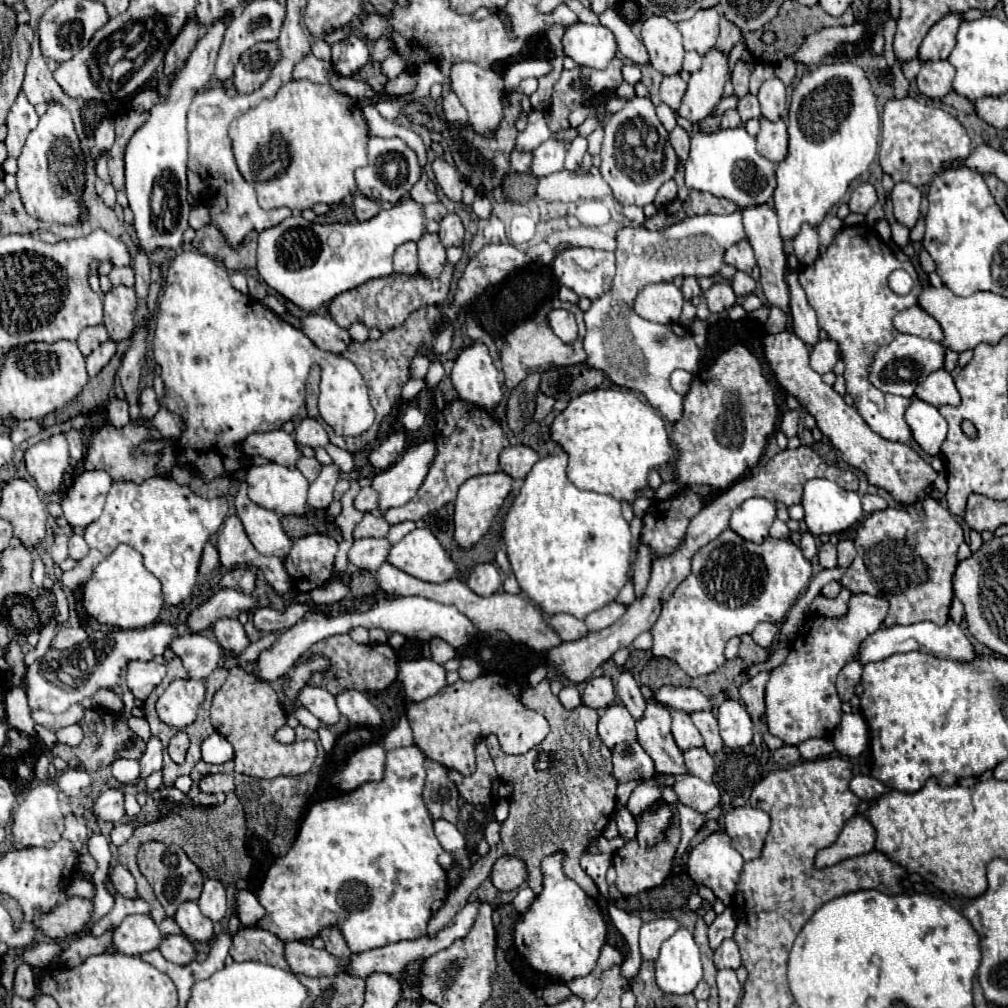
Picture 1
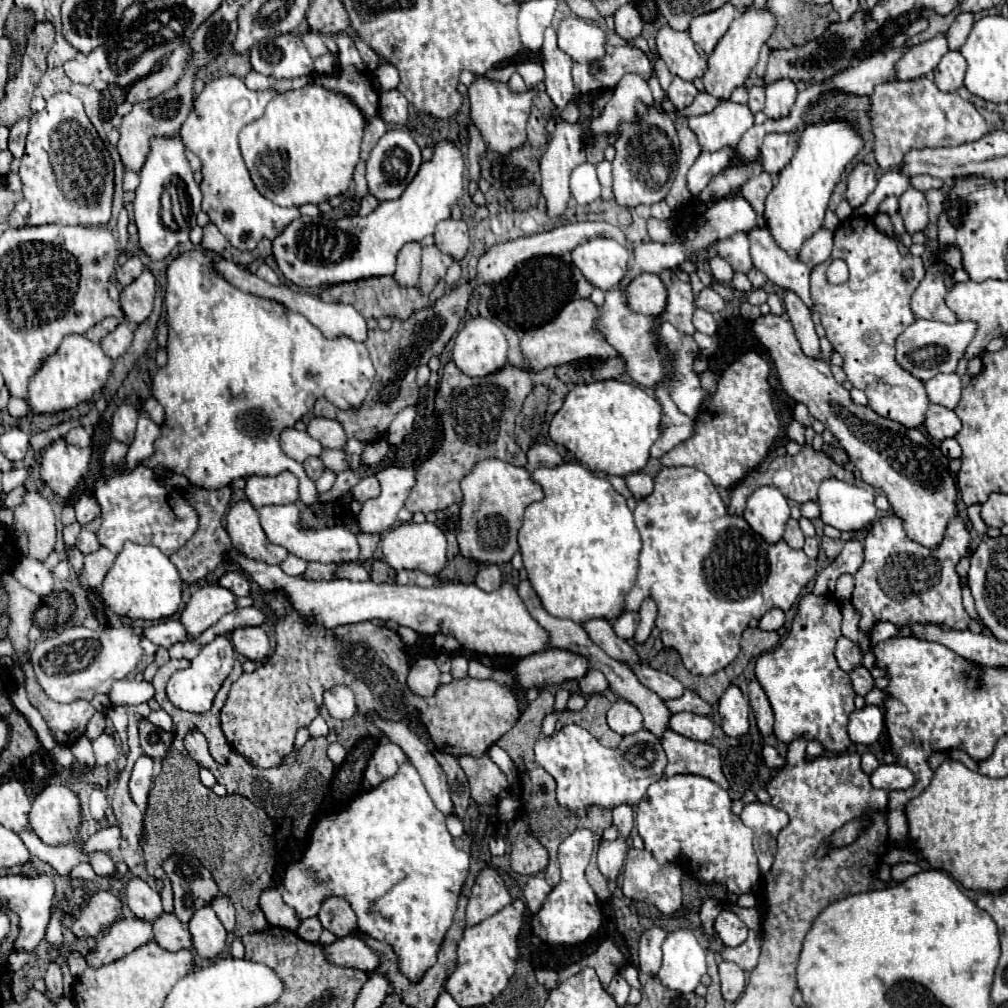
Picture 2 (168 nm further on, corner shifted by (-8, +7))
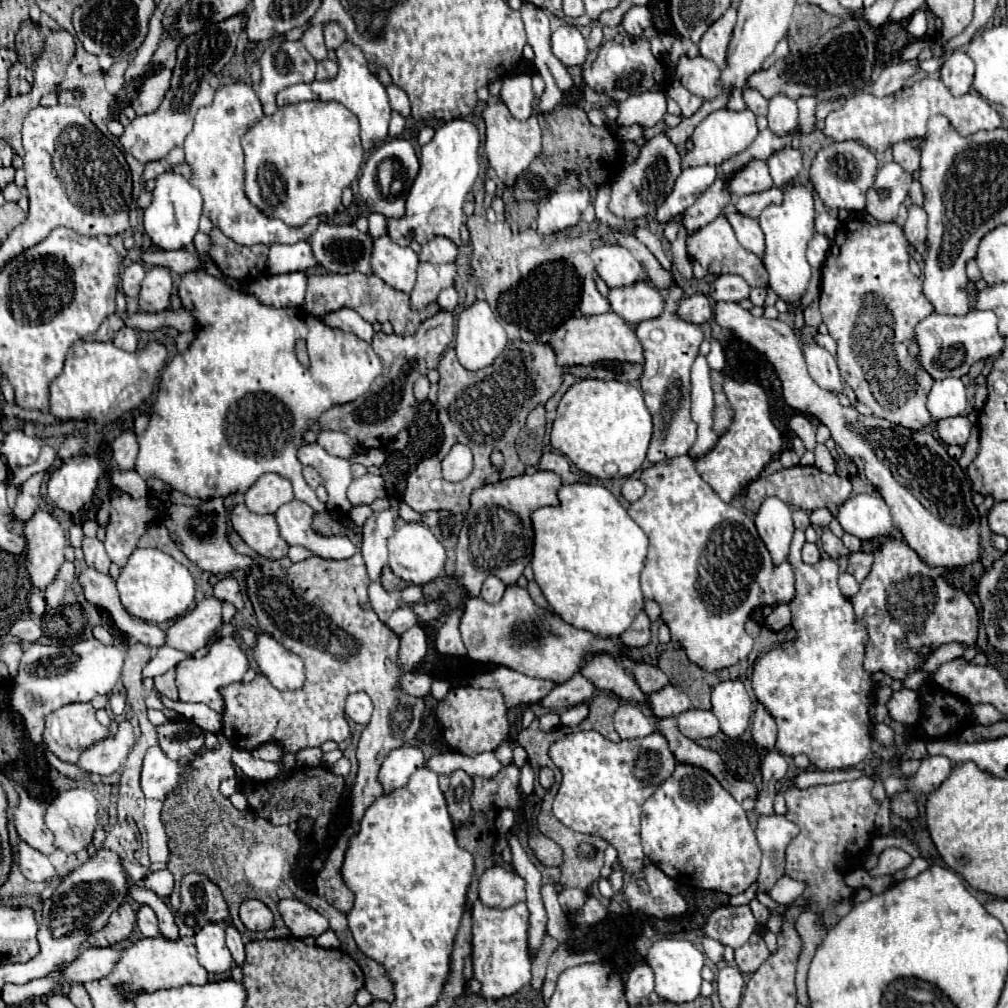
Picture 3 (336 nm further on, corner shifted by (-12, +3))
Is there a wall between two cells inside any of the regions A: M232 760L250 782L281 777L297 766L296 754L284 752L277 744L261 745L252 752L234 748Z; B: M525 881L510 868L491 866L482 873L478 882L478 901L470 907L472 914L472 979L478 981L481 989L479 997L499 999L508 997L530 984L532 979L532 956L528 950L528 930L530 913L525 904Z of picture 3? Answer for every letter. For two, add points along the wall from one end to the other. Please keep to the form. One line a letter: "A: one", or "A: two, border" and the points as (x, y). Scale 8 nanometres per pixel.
A: two, border (283, 751), (278, 760), (271, 761), (258, 758), (252, 752)
B: two, border (478, 901), (491, 908), (506, 908), (516, 902), (523, 902)

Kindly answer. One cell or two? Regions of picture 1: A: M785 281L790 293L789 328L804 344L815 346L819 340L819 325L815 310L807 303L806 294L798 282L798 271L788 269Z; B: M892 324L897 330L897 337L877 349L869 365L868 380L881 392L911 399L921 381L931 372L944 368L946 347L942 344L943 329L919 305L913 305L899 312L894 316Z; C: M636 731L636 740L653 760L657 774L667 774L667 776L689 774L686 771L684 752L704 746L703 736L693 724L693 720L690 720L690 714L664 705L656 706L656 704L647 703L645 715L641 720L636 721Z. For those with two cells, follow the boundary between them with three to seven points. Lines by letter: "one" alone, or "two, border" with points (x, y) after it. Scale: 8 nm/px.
A: one
B: two, border (898, 333), (918, 335), (941, 343)
C: two, border (668, 708), (671, 719), (670, 732), (674, 742), (683, 753)

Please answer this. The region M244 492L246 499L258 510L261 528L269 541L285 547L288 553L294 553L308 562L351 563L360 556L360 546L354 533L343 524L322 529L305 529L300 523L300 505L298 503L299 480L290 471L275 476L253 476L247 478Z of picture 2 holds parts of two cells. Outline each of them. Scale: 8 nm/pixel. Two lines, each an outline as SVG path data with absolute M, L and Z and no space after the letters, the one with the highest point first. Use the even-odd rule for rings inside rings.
M283 471L275 476L253 476L246 481L246 499L257 510L271 505L298 503L299 480L290 471Z
M299 503L271 505L258 510L261 528L269 541L285 547L288 553L294 553L308 562L351 563L360 556L360 546L354 533L343 524L322 529L305 529L300 523Z

